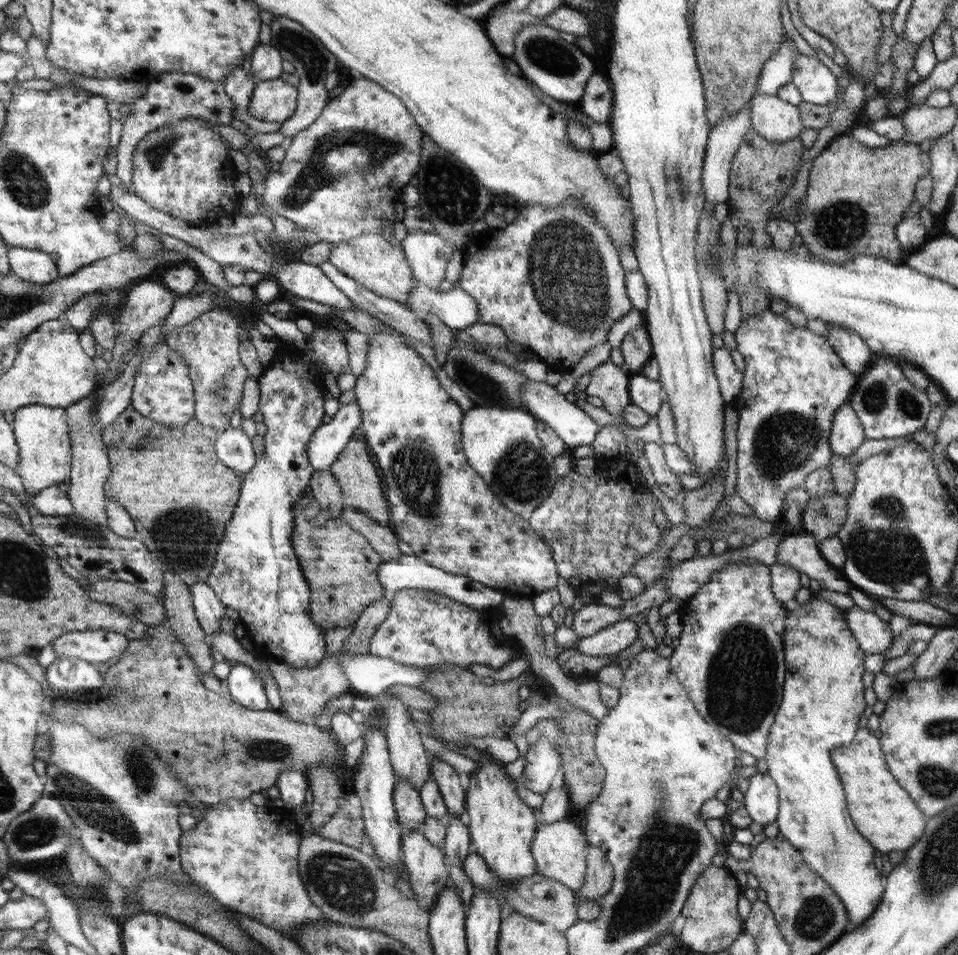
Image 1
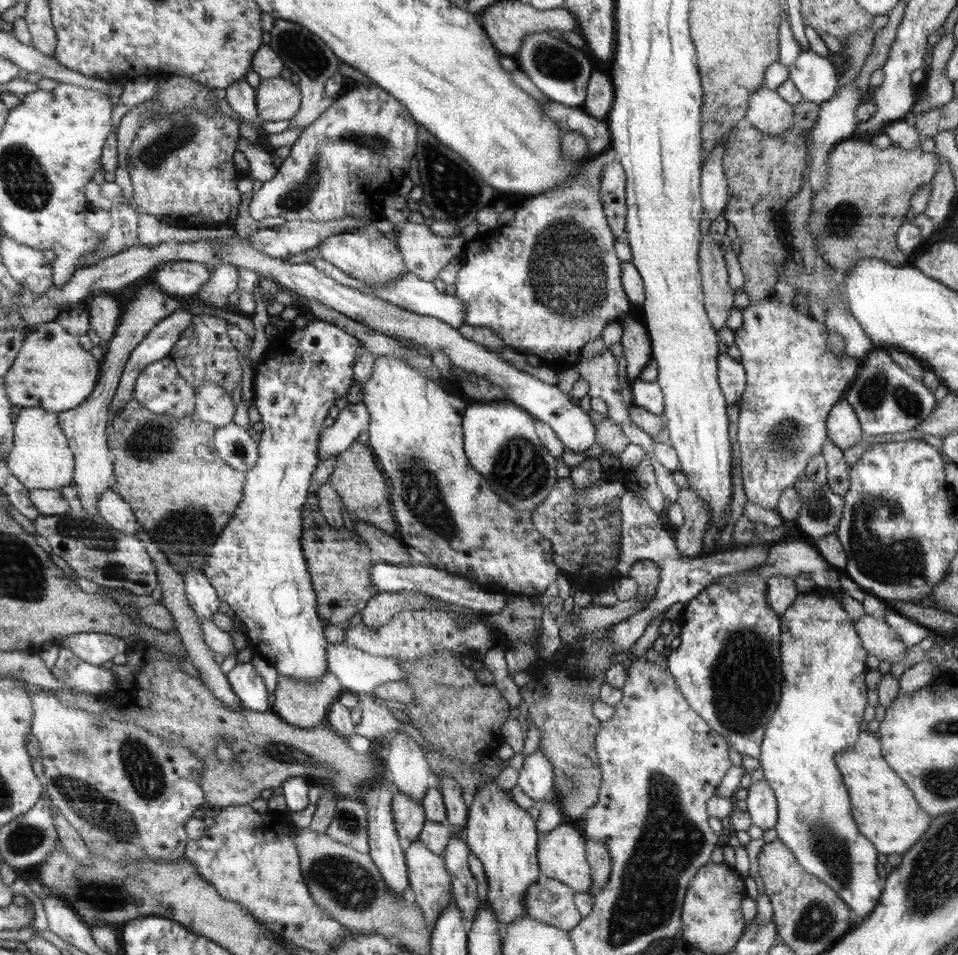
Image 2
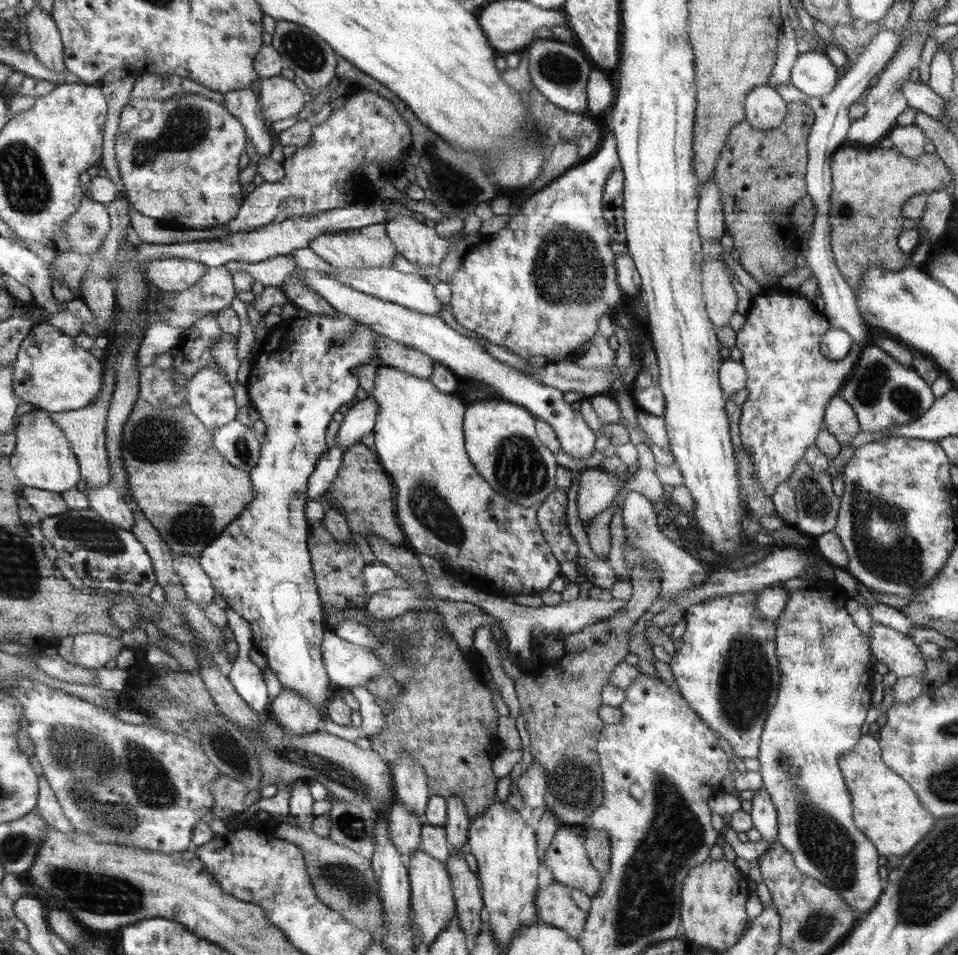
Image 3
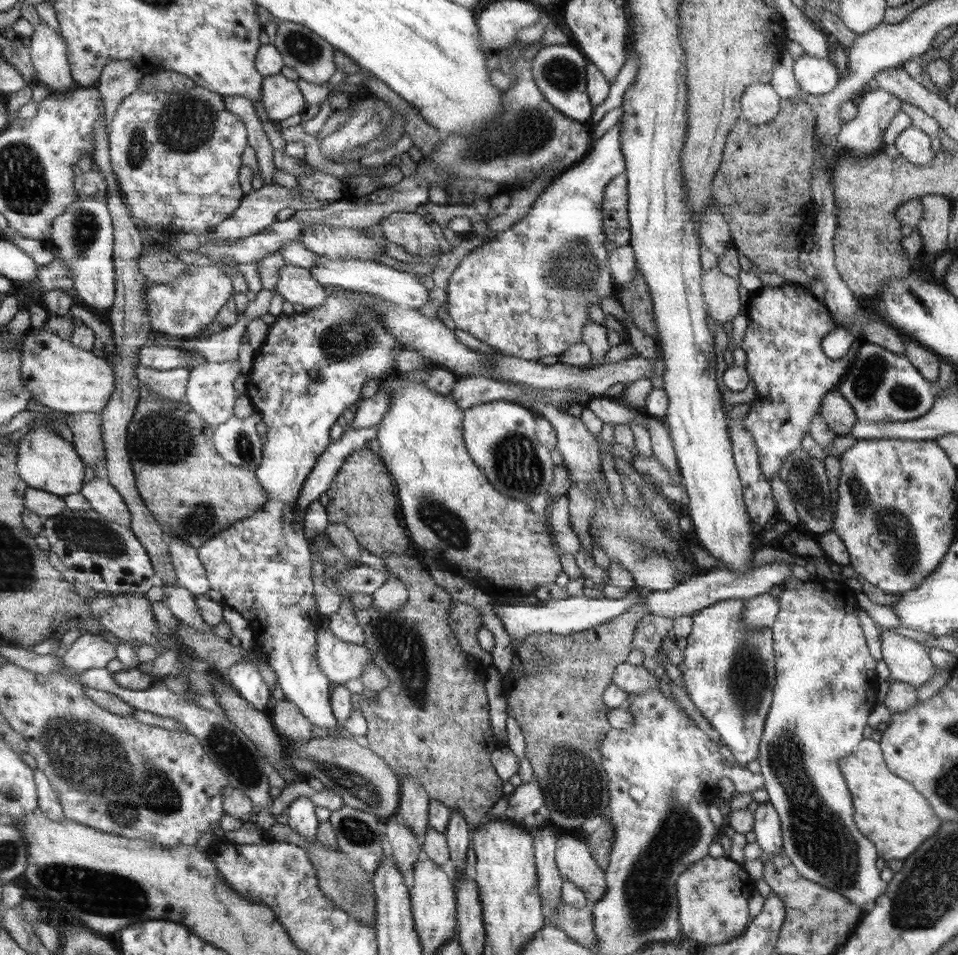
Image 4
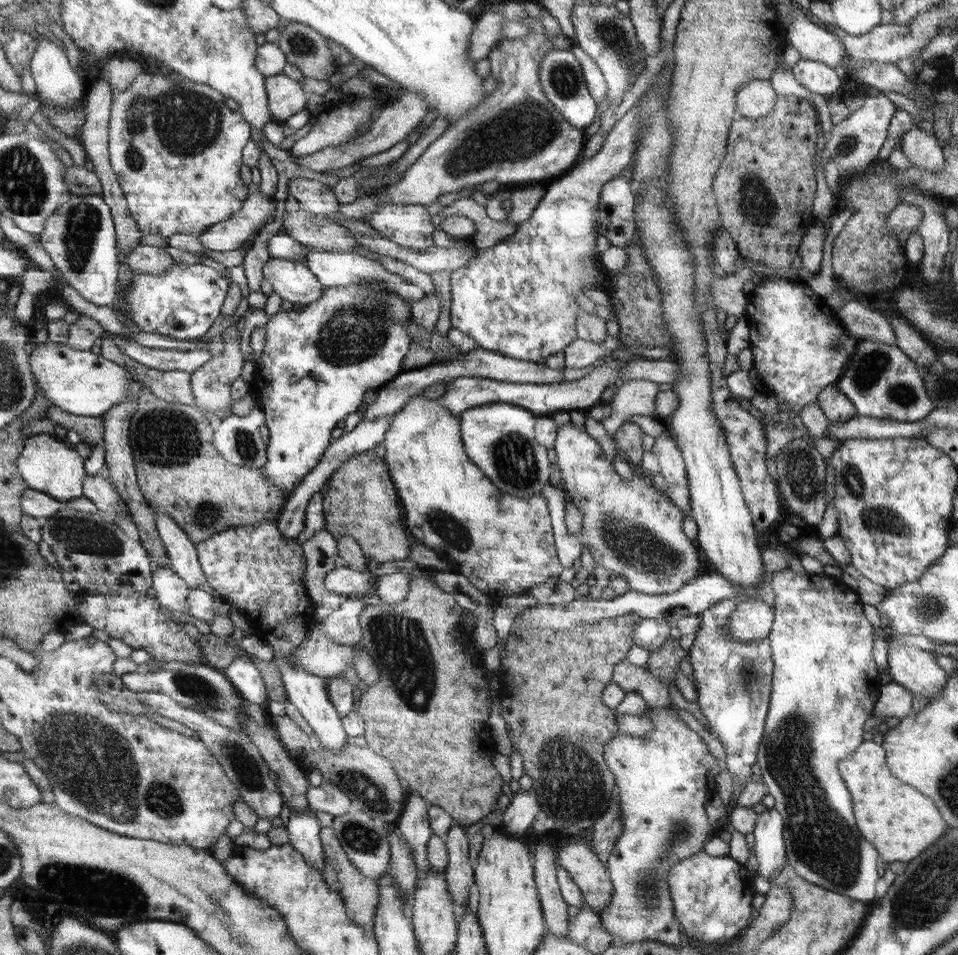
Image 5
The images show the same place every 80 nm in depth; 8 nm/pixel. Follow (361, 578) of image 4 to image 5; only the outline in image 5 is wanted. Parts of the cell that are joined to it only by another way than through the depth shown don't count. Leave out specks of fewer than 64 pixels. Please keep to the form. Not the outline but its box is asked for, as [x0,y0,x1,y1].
[325,564,379,596]

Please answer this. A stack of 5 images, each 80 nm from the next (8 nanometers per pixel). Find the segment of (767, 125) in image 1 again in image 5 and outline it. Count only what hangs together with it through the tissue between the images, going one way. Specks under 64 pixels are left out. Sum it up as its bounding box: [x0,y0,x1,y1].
[738,79,777,120]

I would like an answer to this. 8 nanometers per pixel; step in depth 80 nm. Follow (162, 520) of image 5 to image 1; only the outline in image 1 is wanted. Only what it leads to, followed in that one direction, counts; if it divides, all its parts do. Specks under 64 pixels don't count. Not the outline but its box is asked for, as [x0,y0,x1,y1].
[190,580,226,645]

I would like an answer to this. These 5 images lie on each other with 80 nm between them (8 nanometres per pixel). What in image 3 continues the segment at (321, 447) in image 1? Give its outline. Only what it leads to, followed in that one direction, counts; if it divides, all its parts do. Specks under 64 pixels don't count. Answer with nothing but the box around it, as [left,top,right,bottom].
[334,397,378,446]

